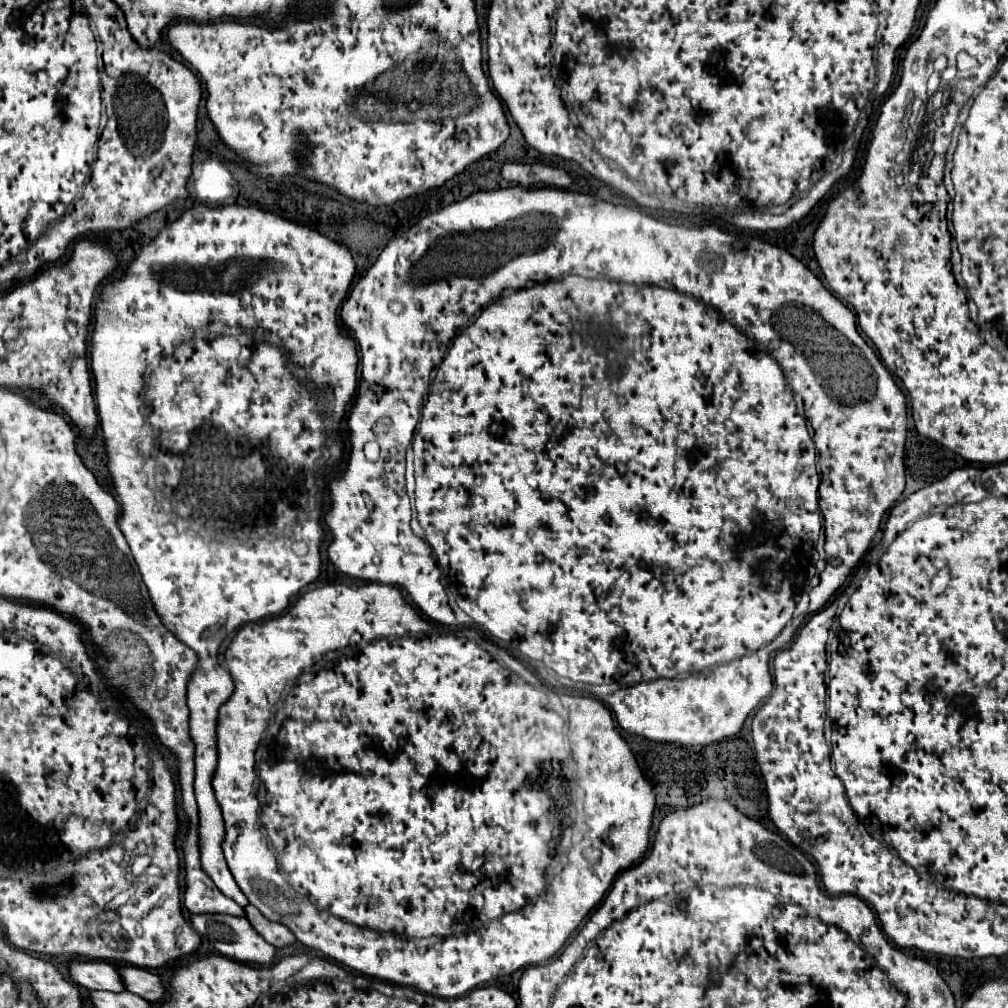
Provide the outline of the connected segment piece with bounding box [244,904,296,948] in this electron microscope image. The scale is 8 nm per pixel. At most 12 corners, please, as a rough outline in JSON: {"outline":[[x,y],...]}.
{"outline":[[248,904],[246,918],[272,946],[296,942],[290,928],[270,922]]}

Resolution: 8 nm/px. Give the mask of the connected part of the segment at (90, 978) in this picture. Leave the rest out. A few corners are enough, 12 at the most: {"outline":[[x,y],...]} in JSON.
{"outline":[[72,962],[72,980],[88,990],[124,992],[112,962]]}

